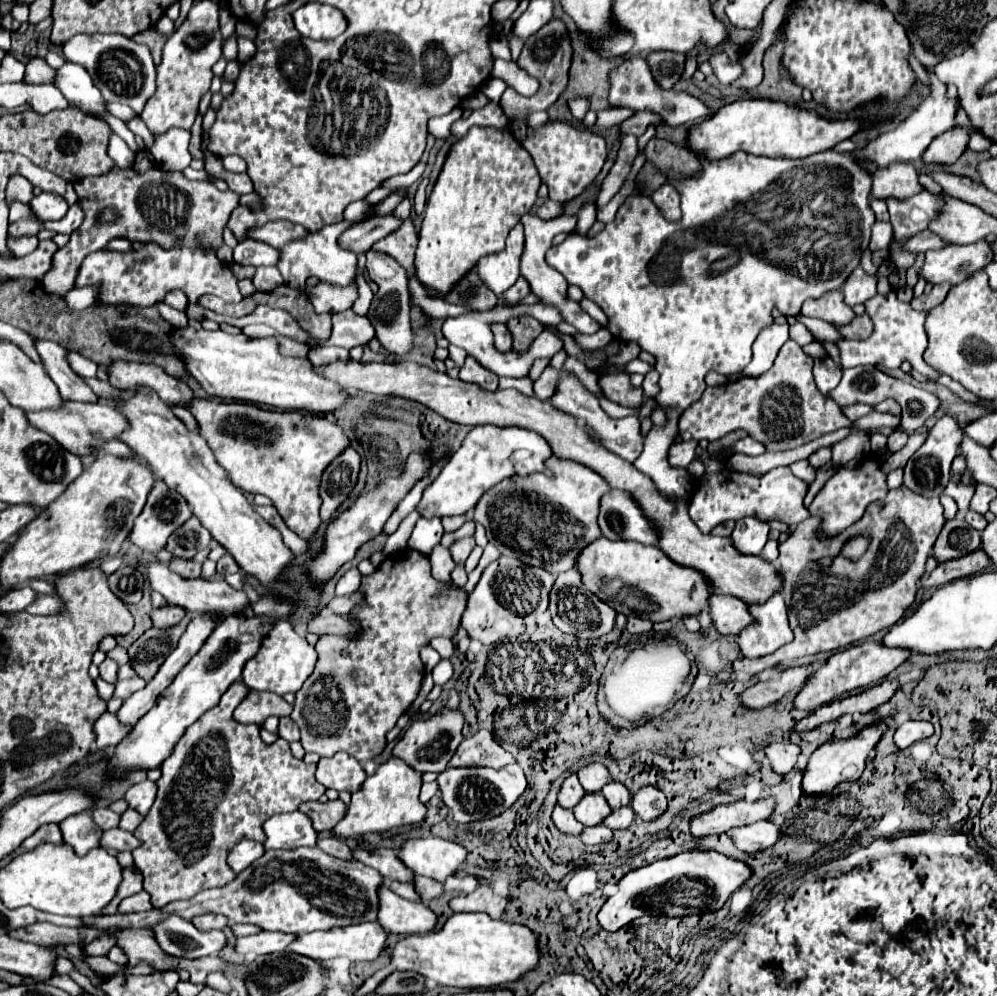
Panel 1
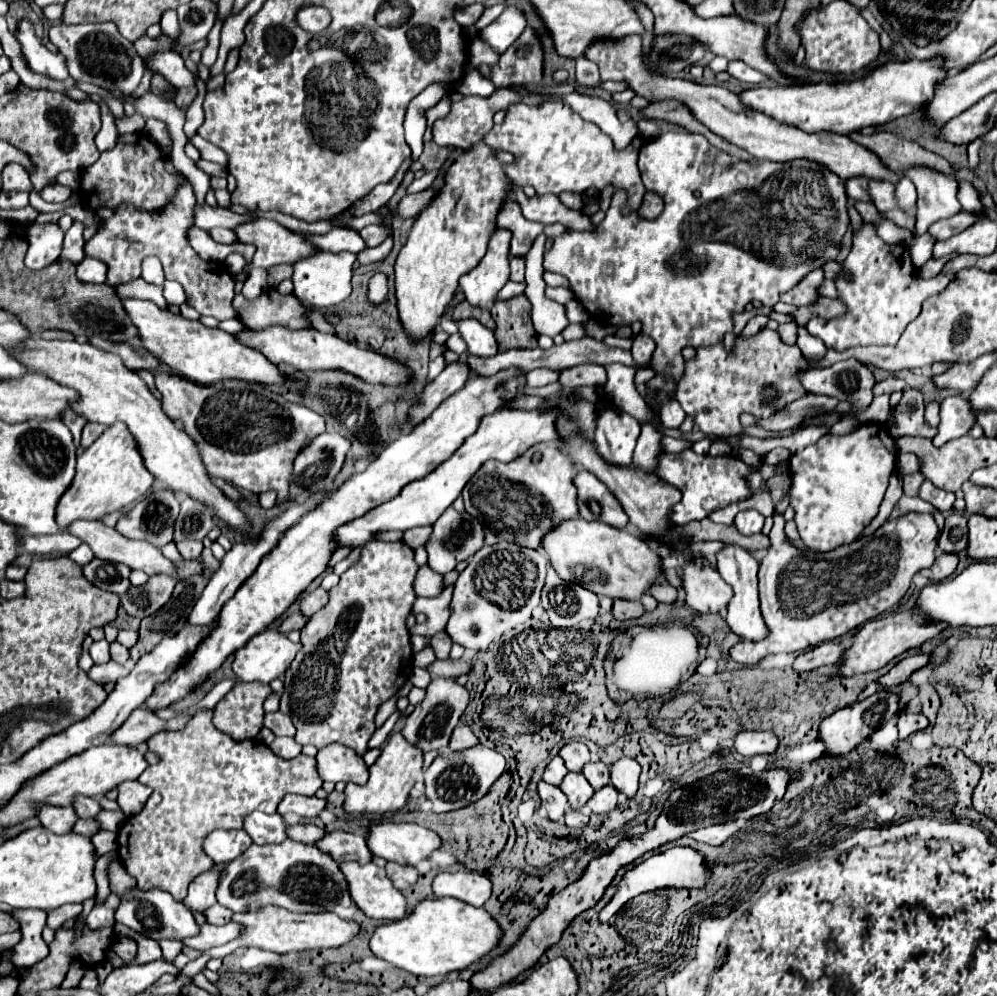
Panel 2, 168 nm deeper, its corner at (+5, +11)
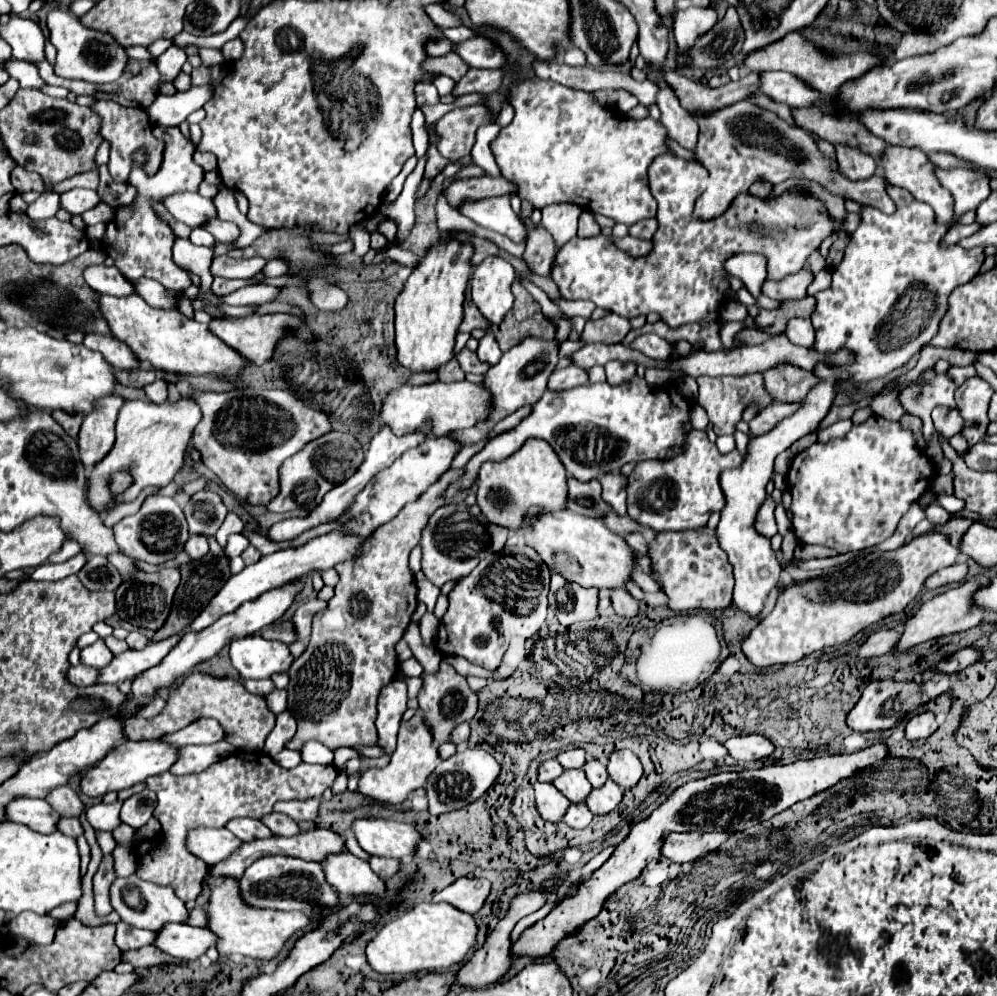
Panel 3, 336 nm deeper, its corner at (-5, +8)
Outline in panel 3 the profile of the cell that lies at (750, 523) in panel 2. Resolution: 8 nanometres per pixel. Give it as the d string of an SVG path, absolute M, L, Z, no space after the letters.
M767 498L759 512L757 512L757 518L755 518L755 530L761 532L763 536L771 538L777 534L777 524L775 524L775 516L773 516L773 510L775 510L775 502L771 498Z

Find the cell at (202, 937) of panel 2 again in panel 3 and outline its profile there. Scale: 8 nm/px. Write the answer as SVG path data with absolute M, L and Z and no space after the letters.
M167 924L157 934L155 946L175 958L197 960L211 946L215 946L215 934L211 934L211 930L207 928L197 928L189 924Z

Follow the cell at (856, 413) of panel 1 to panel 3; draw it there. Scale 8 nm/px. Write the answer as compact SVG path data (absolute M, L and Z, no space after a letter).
M775 402L775 404L769 404L767 408L759 410L759 414L749 422L749 428L751 428L751 434L753 436L761 436L765 432L771 432L779 420L791 416L795 410L799 410L801 404L797 402Z

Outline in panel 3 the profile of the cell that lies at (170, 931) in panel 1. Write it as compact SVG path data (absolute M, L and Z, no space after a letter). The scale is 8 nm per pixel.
M135 874L129 878L117 878L113 882L111 904L123 922L127 922L135 928L147 928L153 932L161 930L167 922L187 922L187 918L189 918L187 906L175 896L175 892L169 886L157 886L153 882L145 882L145 880L137 878Z

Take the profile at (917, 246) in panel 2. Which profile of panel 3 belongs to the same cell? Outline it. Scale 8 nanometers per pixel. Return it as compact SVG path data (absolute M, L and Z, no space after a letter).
M953 224L953 226L947 230L947 234L943 236L943 246L957 244L961 238L975 234L979 228L981 228L979 224L969 224L969 226L963 226L963 224Z

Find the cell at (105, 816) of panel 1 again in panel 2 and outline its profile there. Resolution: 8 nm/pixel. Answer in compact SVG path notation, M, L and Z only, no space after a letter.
M77 795L77 799L73 799L73 809L75 809L77 817L95 817L101 811L101 807L95 799L81 797L81 795Z

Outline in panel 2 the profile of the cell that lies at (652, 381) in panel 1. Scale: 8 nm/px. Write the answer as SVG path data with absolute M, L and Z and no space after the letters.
M639 333L637 339L635 339L635 343L633 343L633 349L631 349L631 355L633 355L635 363L637 363L637 365L649 363L653 351L655 351L655 341L653 341L649 335Z

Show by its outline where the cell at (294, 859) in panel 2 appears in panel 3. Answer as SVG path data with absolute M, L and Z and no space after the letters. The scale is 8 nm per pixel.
M263 856L255 860L239 880L241 898L255 908L273 910L301 910L307 916L319 916L321 910L335 908L339 904L339 894L323 878L323 866L319 862L307 862L293 856Z

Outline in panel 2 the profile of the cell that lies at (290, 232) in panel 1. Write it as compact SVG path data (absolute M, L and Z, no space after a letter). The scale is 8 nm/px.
M195 205L193 209L193 225L199 227L199 229L213 229L213 227L223 227L228 229L234 229L239 223L245 223L249 221L251 217L243 217L243 215L237 215L235 211L231 209L221 209L221 207L211 207L211 205Z

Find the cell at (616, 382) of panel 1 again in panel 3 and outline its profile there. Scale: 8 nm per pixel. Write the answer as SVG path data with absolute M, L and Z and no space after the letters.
M567 366L567 368L561 368L561 370L555 370L551 376L549 376L549 384L547 388L549 390L569 390L569 388L577 388L577 386L583 386L589 382L589 374L583 370L583 368L577 368L577 366Z

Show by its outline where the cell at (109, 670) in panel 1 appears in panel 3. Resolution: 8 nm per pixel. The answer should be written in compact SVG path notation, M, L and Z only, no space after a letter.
M101 638L95 644L81 650L81 660L87 666L103 668L107 662L111 662L111 658L113 658L113 654L111 654L111 650L105 646L105 642Z

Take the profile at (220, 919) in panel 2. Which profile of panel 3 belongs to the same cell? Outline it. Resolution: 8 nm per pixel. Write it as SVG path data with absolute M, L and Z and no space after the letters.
M195 906L195 910L191 910L191 916L187 920L191 926L207 926L209 922L209 914L207 914L207 908L203 906Z

